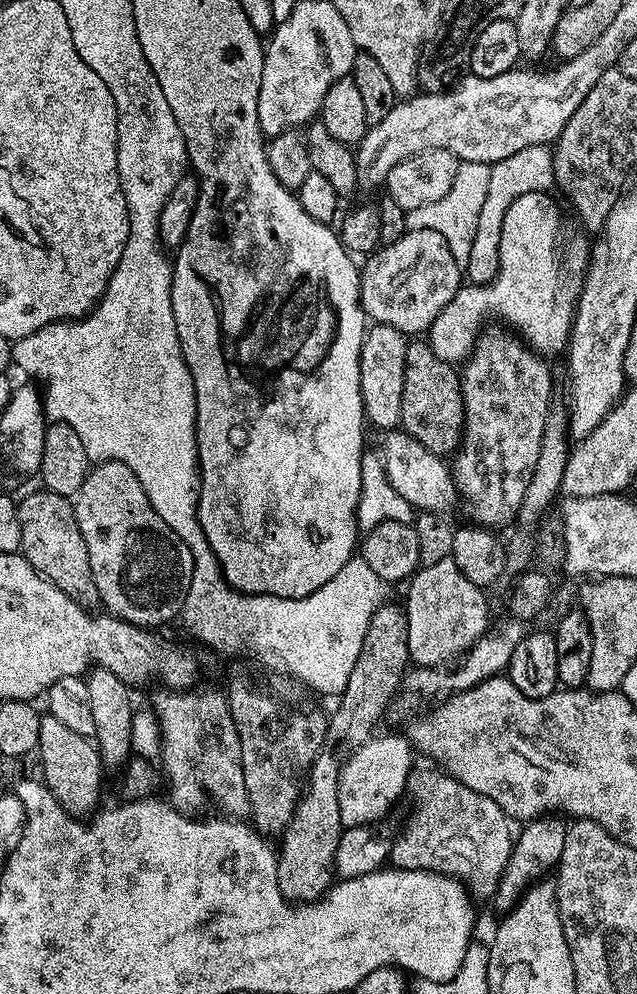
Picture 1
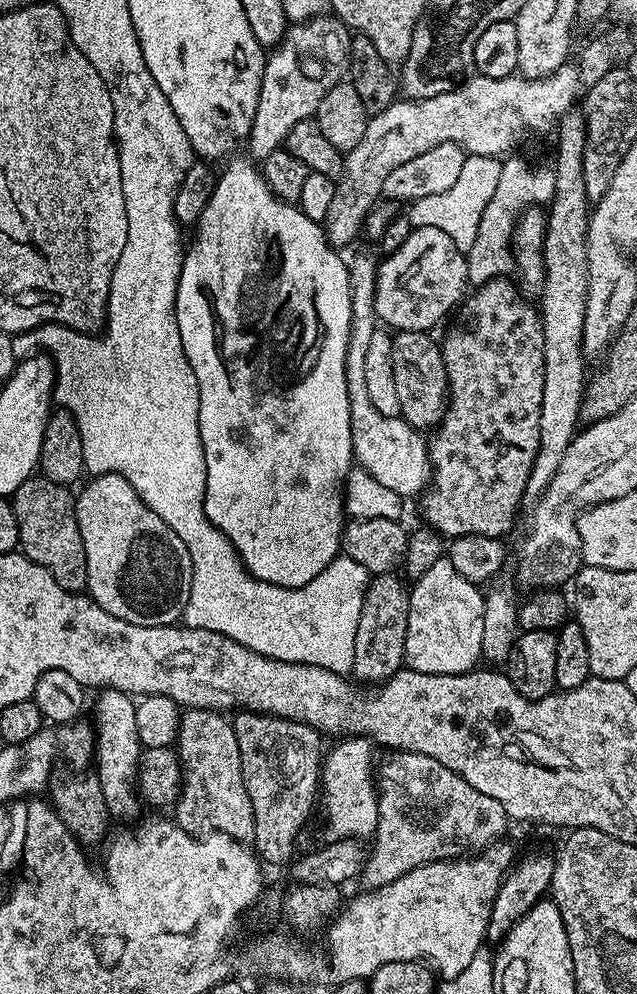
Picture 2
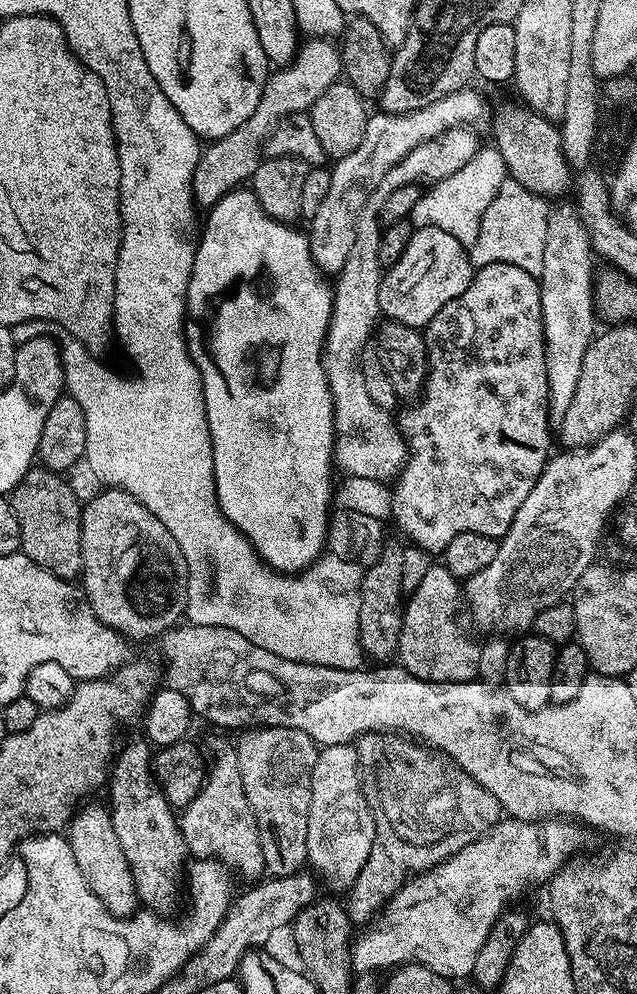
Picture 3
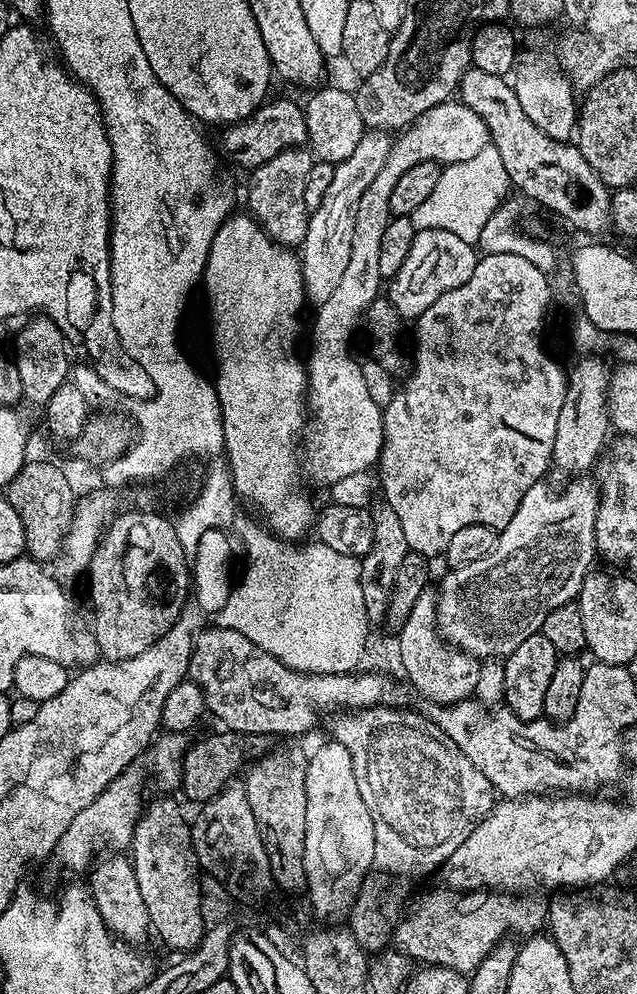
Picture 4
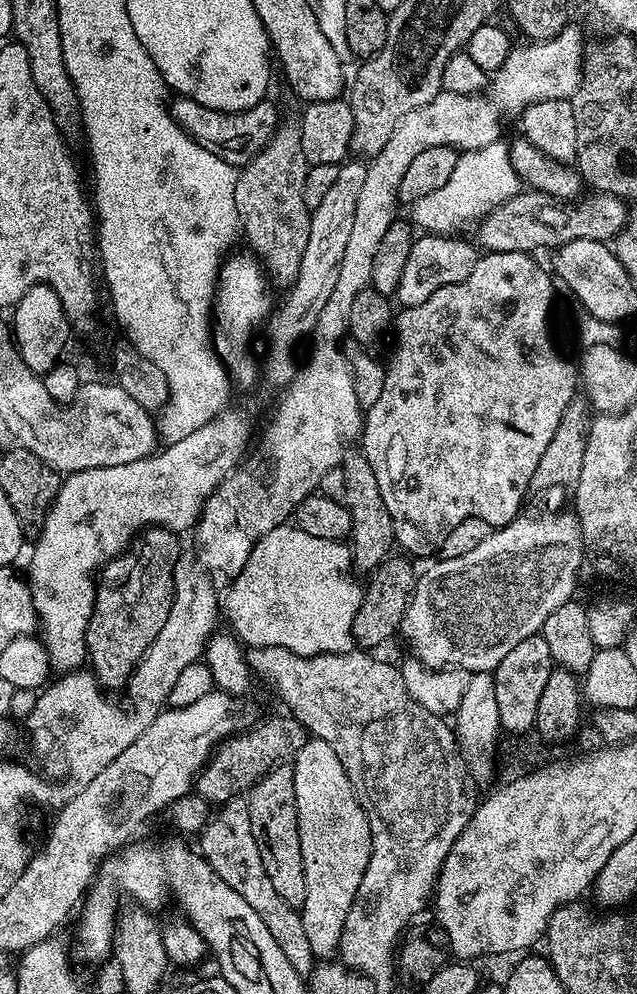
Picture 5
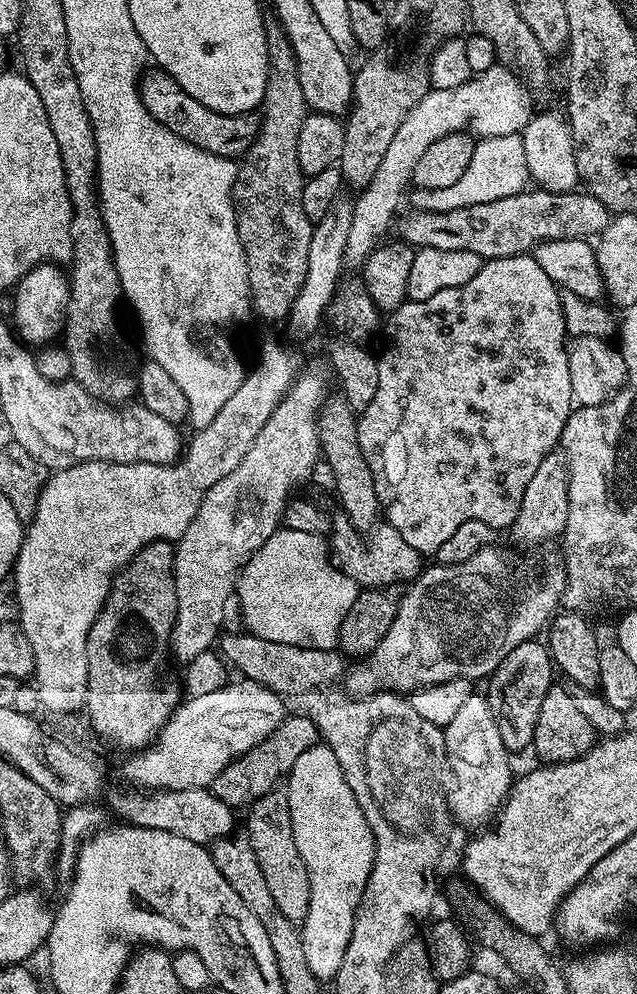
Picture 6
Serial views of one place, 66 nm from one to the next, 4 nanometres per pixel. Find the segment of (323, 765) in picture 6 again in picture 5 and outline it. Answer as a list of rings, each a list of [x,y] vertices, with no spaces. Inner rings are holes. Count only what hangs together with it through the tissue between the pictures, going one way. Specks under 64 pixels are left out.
[[[309,738],[298,750],[290,767],[294,774],[298,838],[302,842],[302,866],[306,874],[306,902],[300,912],[302,927],[306,930],[306,939],[310,942],[313,957],[332,958],[337,955],[342,930],[346,926],[346,914],[350,914],[354,894],[358,894],[358,886],[362,886],[366,862],[370,862],[372,835],[366,814],[350,786],[350,778],[346,778],[346,770],[342,770],[338,754],[334,754],[333,748],[326,746],[326,742]]]

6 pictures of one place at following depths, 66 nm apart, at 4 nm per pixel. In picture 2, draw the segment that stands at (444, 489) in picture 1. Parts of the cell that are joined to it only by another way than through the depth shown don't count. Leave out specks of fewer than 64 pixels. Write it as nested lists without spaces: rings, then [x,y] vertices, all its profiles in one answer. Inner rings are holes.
[[[368,256],[351,261],[348,269],[350,278],[350,302],[352,303],[352,325],[346,354],[346,382],[350,394],[352,415],[352,455],[361,469],[377,479],[382,486],[392,490],[401,498],[419,497],[429,487],[432,479],[432,464],[428,460],[428,446],[417,429],[412,428],[400,416],[378,414],[370,394],[366,394],[366,350],[370,338],[378,330],[374,294],[376,293],[376,270],[378,264]]]

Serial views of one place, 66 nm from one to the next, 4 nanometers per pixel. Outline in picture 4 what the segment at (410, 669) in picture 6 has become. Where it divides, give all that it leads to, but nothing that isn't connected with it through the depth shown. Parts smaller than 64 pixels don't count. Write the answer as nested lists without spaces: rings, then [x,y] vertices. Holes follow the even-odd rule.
[[[572,478],[561,492],[555,492],[548,482],[530,486],[526,498],[514,510],[514,518],[499,529],[496,544],[490,552],[470,562],[448,570],[436,595],[436,630],[441,639],[466,654],[477,658],[507,658],[526,638],[539,632],[546,614],[558,606],[577,599],[583,580],[593,571],[592,559],[597,559],[594,522],[600,505],[597,481]]]

